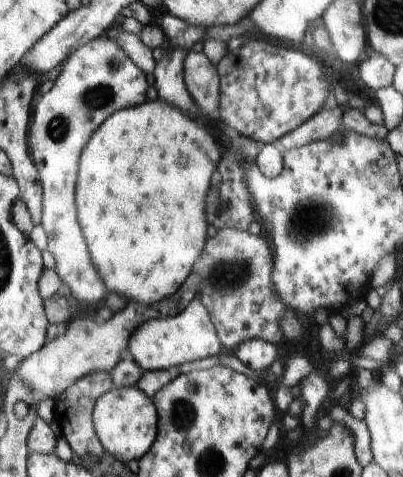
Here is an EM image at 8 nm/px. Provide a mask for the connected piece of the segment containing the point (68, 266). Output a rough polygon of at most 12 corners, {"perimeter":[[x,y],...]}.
{"perimeter":[[102,35],[35,99],[39,224],[70,294],[106,288],[76,218],[78,156],[112,112],[146,100],[144,71]]}

